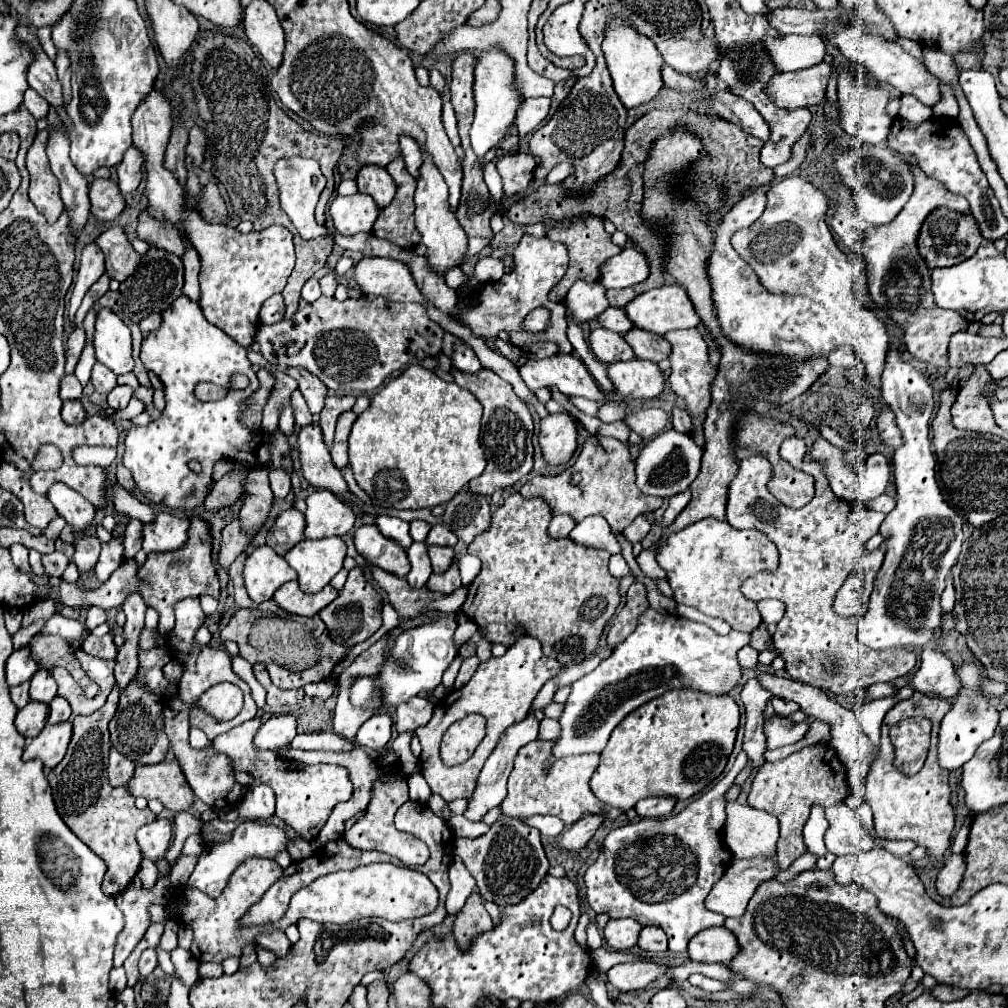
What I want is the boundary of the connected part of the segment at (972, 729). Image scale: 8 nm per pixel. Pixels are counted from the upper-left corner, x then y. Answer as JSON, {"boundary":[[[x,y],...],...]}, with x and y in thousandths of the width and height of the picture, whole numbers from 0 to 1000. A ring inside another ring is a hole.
{"boundary":[[[975,686],[967,688],[967,693],[963,693],[959,699],[955,699],[955,703],[951,703],[951,693],[949,693],[947,705],[943,707],[943,703],[941,703],[941,707],[934,713],[932,759],[936,763],[953,763],[953,759],[965,751],[969,741],[985,729],[989,715],[991,715],[991,705],[981,697],[981,693],[977,691]],[[969,691],[975,691],[975,693],[969,693]]]}

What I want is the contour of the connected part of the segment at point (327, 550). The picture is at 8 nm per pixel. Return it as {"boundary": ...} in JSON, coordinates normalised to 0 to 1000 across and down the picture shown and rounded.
{"boundary":[[[338,533],[301,535],[283,549],[283,557],[295,566],[299,586],[314,588],[338,566],[342,547]]]}

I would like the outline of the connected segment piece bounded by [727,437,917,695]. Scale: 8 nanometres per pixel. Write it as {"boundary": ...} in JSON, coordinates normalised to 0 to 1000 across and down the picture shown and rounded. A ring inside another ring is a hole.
{"boundary":[[[785,434],[781,436],[781,459],[785,459],[789,465],[795,465],[803,471],[809,473],[809,493],[795,505],[783,505],[775,501],[761,485],[761,479],[765,475],[765,459],[759,451],[749,451],[745,455],[737,455],[733,459],[733,469],[723,481],[723,497],[721,497],[721,517],[729,525],[751,525],[757,527],[773,545],[773,563],[767,568],[751,568],[743,572],[735,586],[739,592],[755,592],[755,594],[773,594],[779,598],[781,606],[779,612],[773,616],[771,626],[767,628],[767,640],[779,656],[779,666],[787,676],[795,676],[801,680],[809,680],[816,686],[828,688],[828,689],[840,689],[846,686],[854,686],[866,678],[874,676],[884,676],[888,672],[900,670],[908,662],[908,648],[902,644],[878,644],[878,646],[866,646],[854,636],[850,636],[850,612],[846,614],[836,614],[826,608],[826,596],[830,584],[836,580],[840,570],[844,566],[856,566],[858,568],[858,580],[854,588],[854,606],[860,604],[862,590],[866,586],[866,576],[876,561],[876,547],[866,547],[858,549],[858,539],[870,531],[874,517],[878,515],[876,509],[862,507],[858,503],[844,503],[844,499],[832,495],[826,491],[822,483],[822,475],[818,471],[818,461],[814,457],[797,457],[797,436]],[[818,660],[830,660],[832,668],[830,670],[820,670],[816,666]]]}

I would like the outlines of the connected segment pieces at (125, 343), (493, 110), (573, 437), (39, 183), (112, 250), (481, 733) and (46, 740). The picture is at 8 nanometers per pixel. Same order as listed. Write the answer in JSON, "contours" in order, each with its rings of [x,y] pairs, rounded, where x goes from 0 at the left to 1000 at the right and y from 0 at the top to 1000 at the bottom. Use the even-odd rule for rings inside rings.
{"contours":[[[[98,307],[92,340],[96,358],[106,362],[114,372],[132,368],[134,360],[130,356],[130,328],[110,307]]],[[[479,51],[475,55],[475,63],[471,66],[471,120],[467,126],[467,146],[473,154],[473,160],[477,168],[481,168],[481,152],[489,148],[501,134],[501,130],[511,120],[511,110],[517,102],[517,94],[513,88],[509,88],[509,74],[511,74],[511,63],[507,57],[503,57],[497,51]]],[[[545,410],[537,416],[535,439],[545,461],[557,461],[572,445],[572,418],[566,410]]],[[[37,130],[37,136],[27,152],[27,168],[31,174],[31,184],[29,184],[29,197],[37,205],[41,213],[49,221],[55,221],[59,213],[63,211],[61,195],[59,195],[59,184],[57,176],[49,168],[49,160],[45,154],[45,142],[47,142],[49,130]]],[[[110,225],[94,237],[98,247],[104,251],[104,267],[110,277],[124,279],[136,265],[140,253],[134,251],[132,243],[126,239],[122,225]]],[[[465,709],[451,715],[439,729],[438,755],[445,761],[461,757],[481,731],[481,713],[477,709]]],[[[63,715],[57,719],[45,719],[43,725],[31,733],[31,737],[23,745],[23,753],[41,753],[47,763],[53,763],[64,749],[64,743],[70,733],[70,715]]]]}

